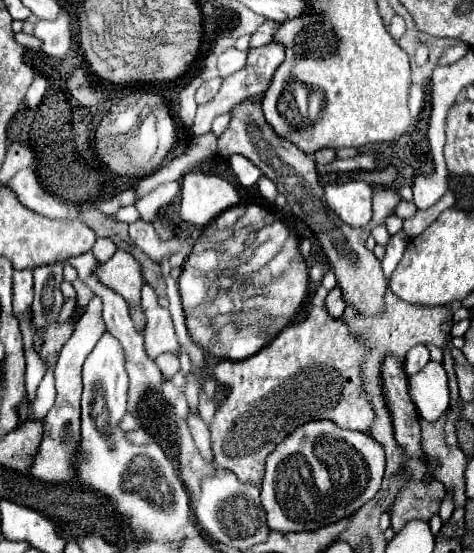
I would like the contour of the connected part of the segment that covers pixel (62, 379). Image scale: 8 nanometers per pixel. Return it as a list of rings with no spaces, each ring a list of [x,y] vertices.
[[[94,296],[88,304],[88,308],[84,310],[82,318],[76,324],[76,330],[72,334],[72,338],[64,344],[60,358],[58,358],[58,366],[54,370],[54,380],[56,380],[56,402],[52,406],[52,410],[48,412],[46,420],[44,420],[44,428],[42,428],[42,440],[38,446],[38,452],[32,460],[30,466],[30,474],[38,480],[46,480],[46,482],[70,482],[74,476],[74,454],[78,450],[80,444],[80,396],[82,396],[82,364],[88,358],[88,354],[92,352],[92,348],[96,346],[96,342],[102,338],[102,334],[106,332],[104,320],[102,320],[102,302],[98,296]]]

